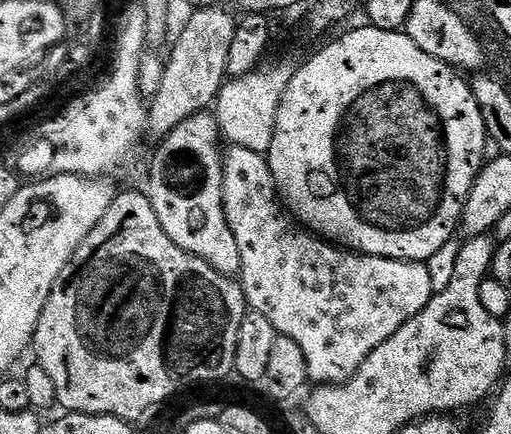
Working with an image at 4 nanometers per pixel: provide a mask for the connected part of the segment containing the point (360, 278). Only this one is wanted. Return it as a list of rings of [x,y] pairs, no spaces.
[[[238,168],[235,172],[230,170],[225,173],[223,210],[226,212],[226,227],[239,247],[242,292],[250,303],[249,311],[253,315],[264,317],[279,337],[300,346],[307,377],[313,383],[315,380],[315,385],[345,385],[380,345],[388,342],[388,338],[392,338],[392,334],[396,334],[400,326],[416,318],[416,314],[420,314],[428,306],[432,298],[430,272],[426,269],[429,267],[422,262],[391,262],[363,258],[358,254],[337,256],[330,252],[329,243],[326,245],[318,241],[321,239],[317,235],[297,232],[293,228],[295,225],[285,215],[282,217],[278,213],[278,204],[280,208],[280,200],[269,171],[245,172]]]

